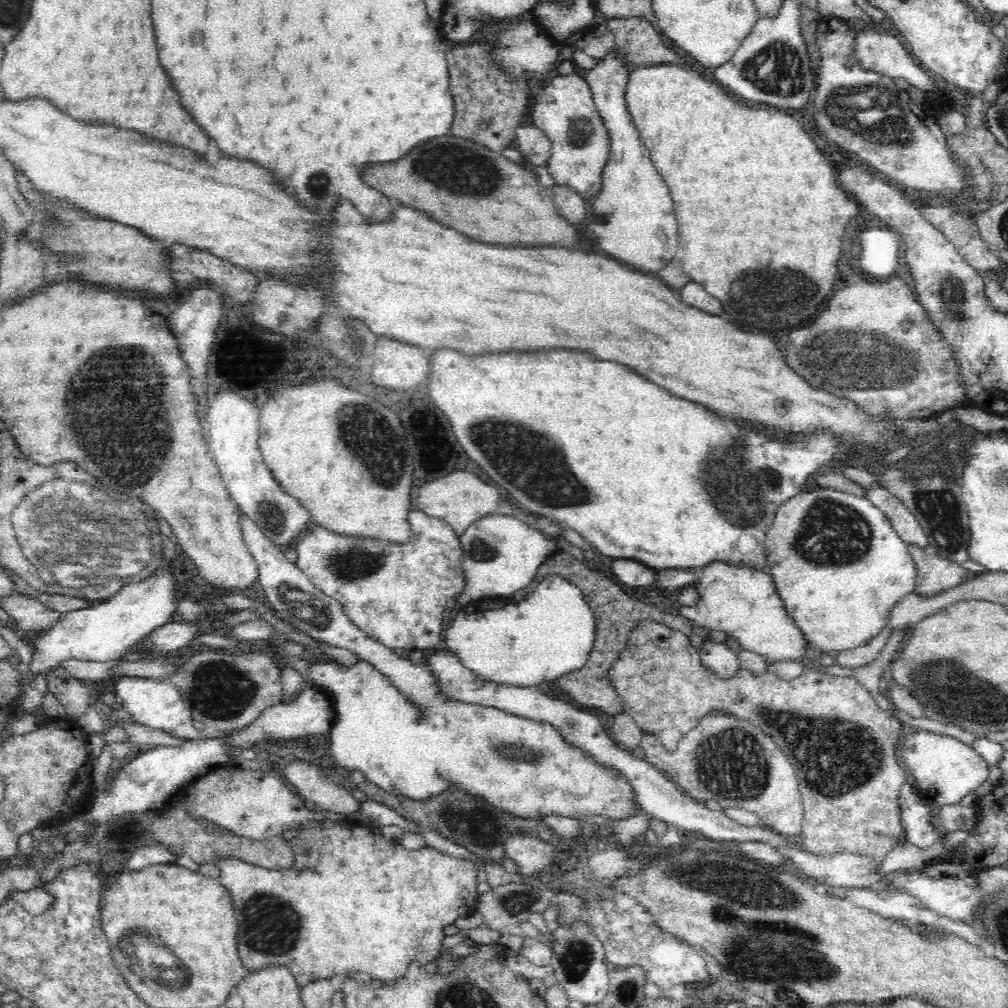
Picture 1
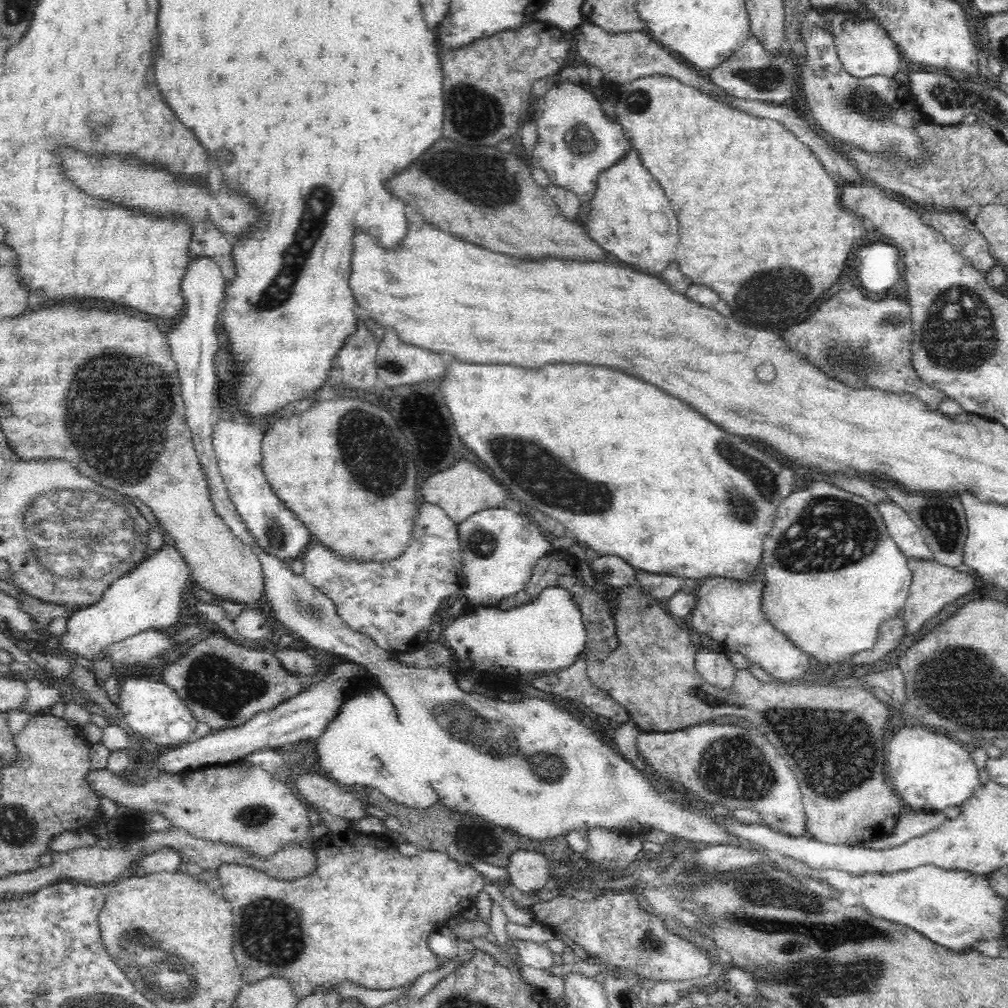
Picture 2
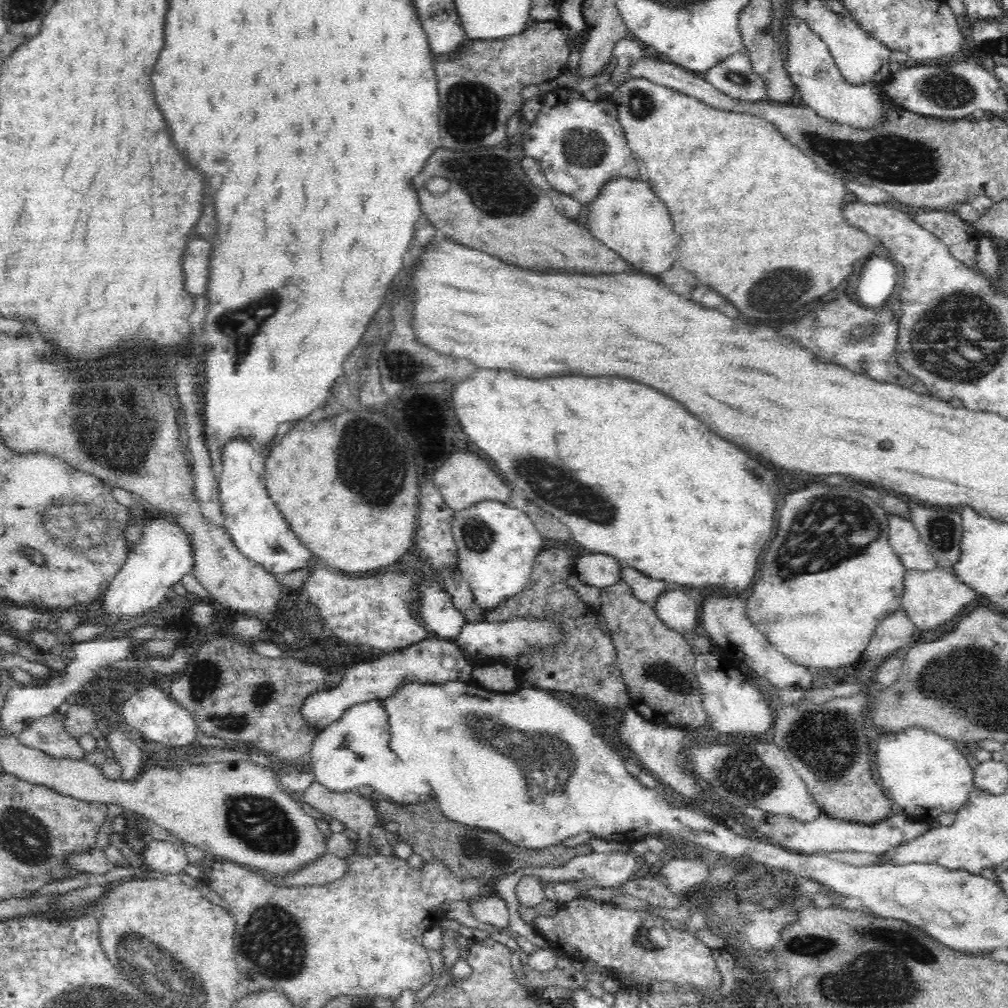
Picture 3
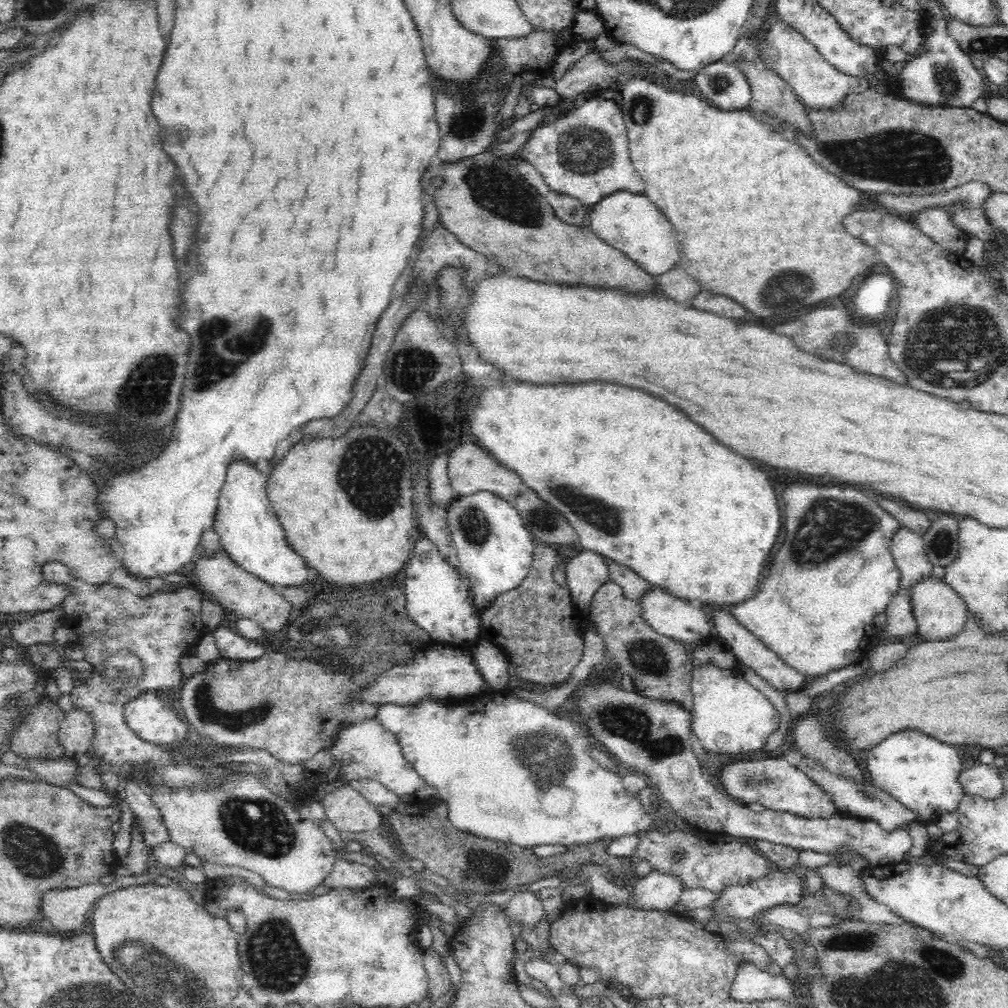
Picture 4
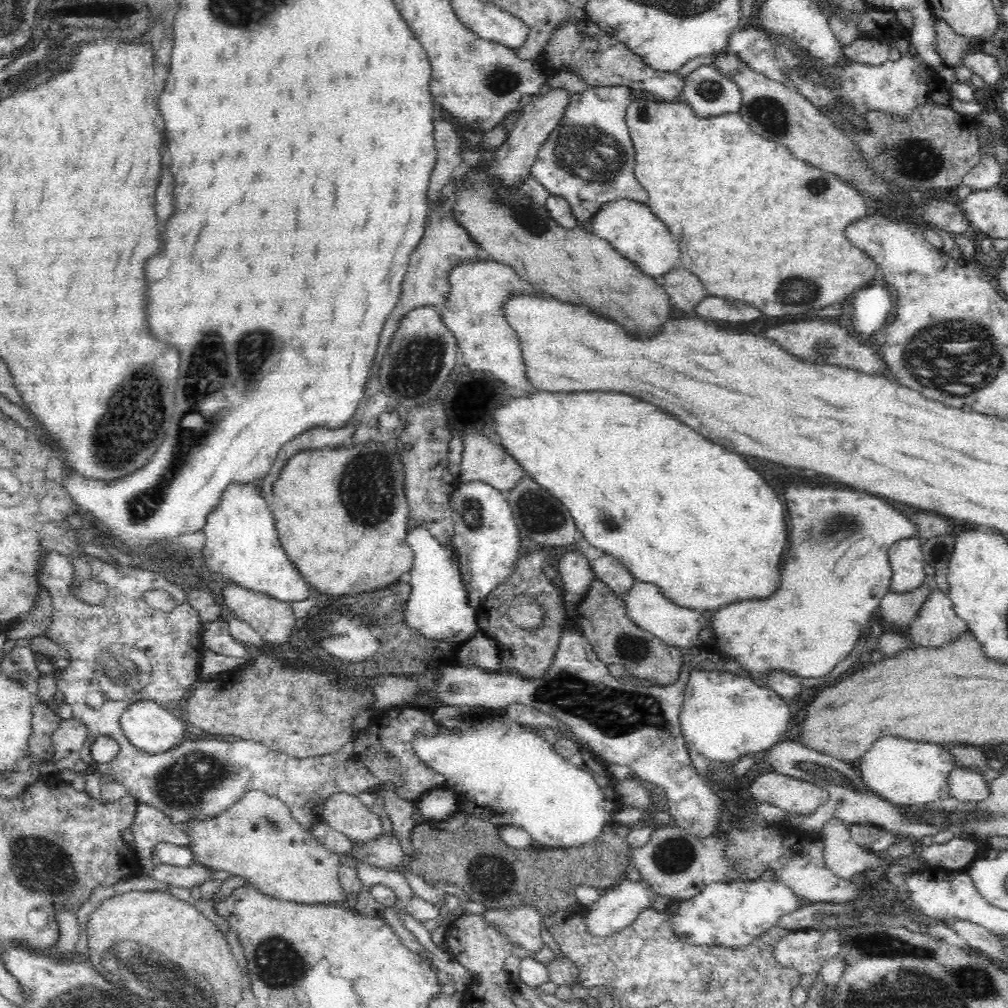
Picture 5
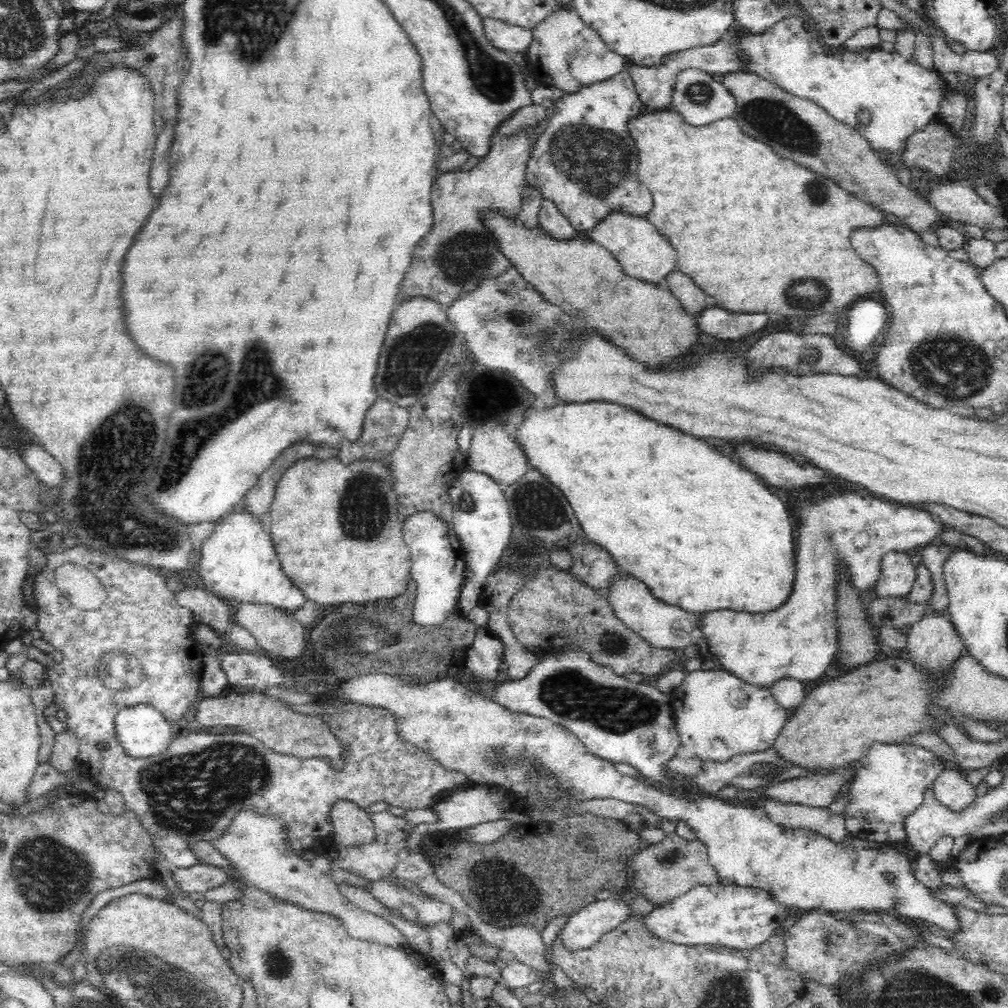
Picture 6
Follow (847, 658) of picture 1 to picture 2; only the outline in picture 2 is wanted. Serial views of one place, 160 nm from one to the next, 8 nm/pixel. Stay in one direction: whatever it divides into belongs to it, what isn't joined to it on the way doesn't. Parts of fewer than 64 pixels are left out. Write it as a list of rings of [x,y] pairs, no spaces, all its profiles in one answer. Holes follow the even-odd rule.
[[[900,616],[884,620],[880,624],[878,638],[870,650],[854,653],[849,660],[852,666],[870,665],[879,661],[894,648],[897,648],[905,636],[905,622]]]

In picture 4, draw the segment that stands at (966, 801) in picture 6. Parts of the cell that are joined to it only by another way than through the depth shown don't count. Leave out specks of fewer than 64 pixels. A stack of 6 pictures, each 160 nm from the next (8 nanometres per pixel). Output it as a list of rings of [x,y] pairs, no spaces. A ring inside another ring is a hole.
[[[977,764],[972,768],[963,769],[958,781],[964,787],[964,794],[978,795],[988,800],[1002,796],[1004,784],[1000,772],[994,764]]]

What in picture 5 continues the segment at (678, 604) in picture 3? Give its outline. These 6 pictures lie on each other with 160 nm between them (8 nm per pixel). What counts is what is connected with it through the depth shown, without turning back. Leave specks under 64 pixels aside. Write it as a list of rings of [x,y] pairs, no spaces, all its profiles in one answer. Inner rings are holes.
[[[636,581],[634,586],[626,594],[626,615],[638,625],[638,627],[660,638],[663,643],[678,648],[708,648],[711,637],[711,628],[708,620],[702,614],[703,610],[694,610],[674,604],[668,600],[658,588],[658,585]]]

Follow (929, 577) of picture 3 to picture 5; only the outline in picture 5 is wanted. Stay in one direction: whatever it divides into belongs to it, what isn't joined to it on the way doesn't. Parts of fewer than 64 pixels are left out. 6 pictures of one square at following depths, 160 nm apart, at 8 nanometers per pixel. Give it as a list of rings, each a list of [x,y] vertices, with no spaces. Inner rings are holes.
[[[934,586],[918,616],[909,624],[912,646],[939,647],[954,642],[963,632],[968,631],[966,621],[953,609],[948,594]]]

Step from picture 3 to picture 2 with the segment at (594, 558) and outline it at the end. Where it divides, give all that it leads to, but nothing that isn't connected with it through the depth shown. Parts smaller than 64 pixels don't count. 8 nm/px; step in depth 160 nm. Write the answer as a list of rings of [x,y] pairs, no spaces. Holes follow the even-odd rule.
[[[600,556],[591,563],[591,567],[596,570],[597,577],[601,585],[607,588],[622,588],[636,584],[637,569],[631,567],[626,560],[619,556]]]

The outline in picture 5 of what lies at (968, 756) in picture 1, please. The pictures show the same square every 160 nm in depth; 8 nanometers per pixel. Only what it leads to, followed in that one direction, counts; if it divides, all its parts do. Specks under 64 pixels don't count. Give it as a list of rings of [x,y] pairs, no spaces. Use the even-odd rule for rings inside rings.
[[[884,736],[862,756],[860,776],[864,785],[895,806],[928,804],[950,798],[948,776],[956,767],[954,755],[944,745]]]

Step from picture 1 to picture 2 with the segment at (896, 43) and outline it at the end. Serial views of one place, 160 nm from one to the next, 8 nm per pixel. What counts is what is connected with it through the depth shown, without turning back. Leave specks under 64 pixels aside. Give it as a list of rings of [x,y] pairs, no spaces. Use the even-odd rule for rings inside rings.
[[[828,10],[824,11],[823,15],[826,20],[830,18],[830,31],[836,39],[836,50],[839,59],[850,75],[858,78],[876,75],[892,78],[900,70],[900,64],[904,64],[905,59],[899,52],[896,43],[888,36],[886,29],[882,28],[882,25],[874,18],[869,16],[863,20],[853,20],[853,22],[848,18],[848,20],[838,22],[838,20],[832,20],[832,12]]]

